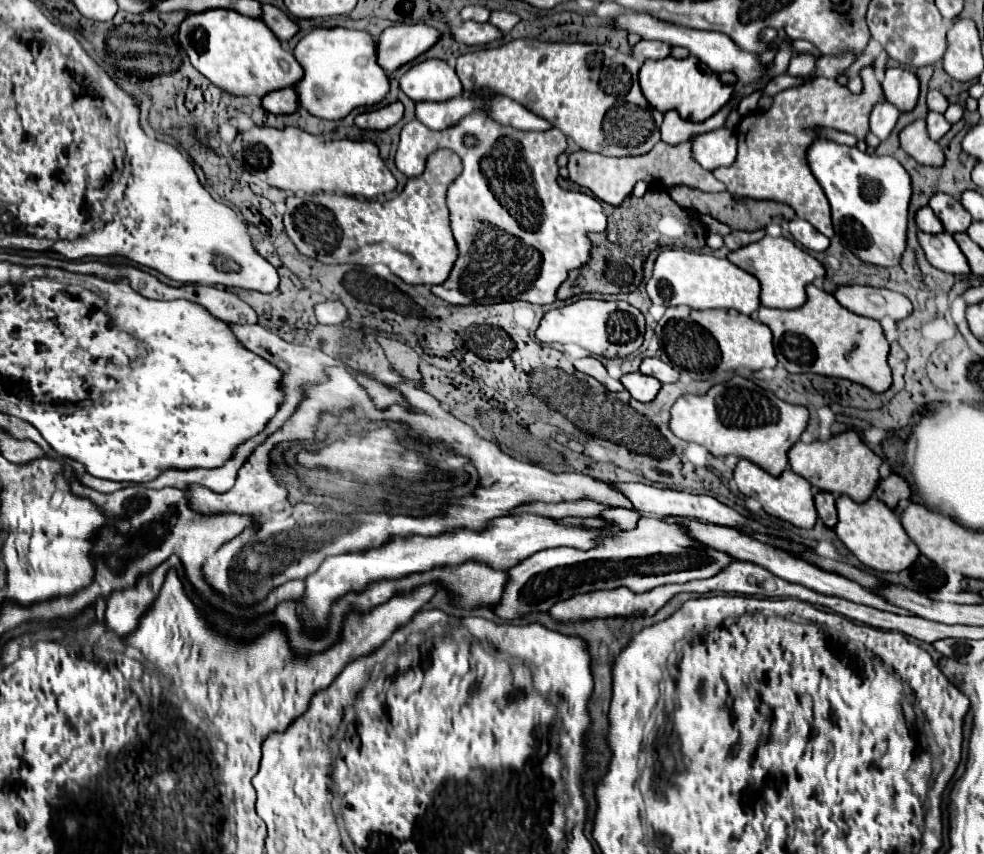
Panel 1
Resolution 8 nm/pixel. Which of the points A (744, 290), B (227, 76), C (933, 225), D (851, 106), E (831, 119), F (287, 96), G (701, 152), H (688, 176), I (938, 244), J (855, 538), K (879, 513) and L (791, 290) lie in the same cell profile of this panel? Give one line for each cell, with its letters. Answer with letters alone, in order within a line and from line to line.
A
B
C
D E
F
G
H
I
J K
L

